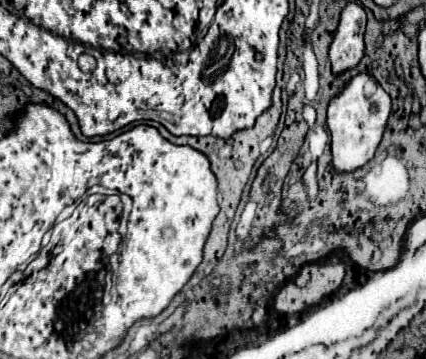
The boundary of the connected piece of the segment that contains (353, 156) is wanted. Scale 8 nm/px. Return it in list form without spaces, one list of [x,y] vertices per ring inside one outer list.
[[[357,73],[349,83],[345,83],[343,91],[331,99],[327,109],[327,125],[331,131],[331,155],[337,171],[355,171],[375,155],[375,149],[387,127],[389,113],[391,97],[369,73]]]

